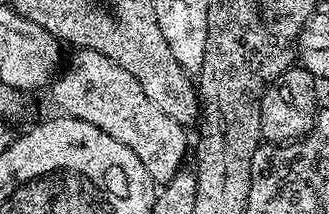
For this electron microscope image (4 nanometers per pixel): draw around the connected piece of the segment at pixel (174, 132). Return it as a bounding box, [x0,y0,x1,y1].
[50,48,190,186]

